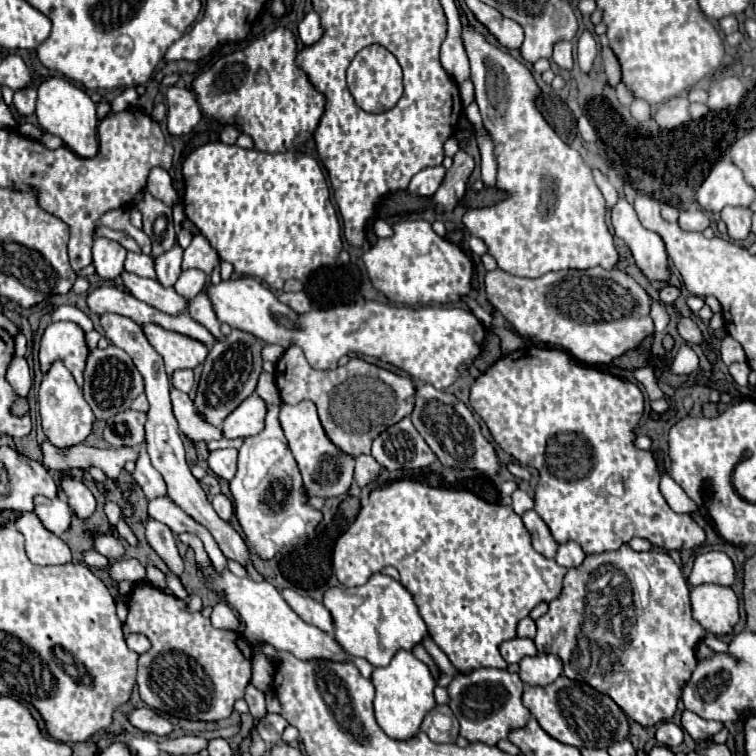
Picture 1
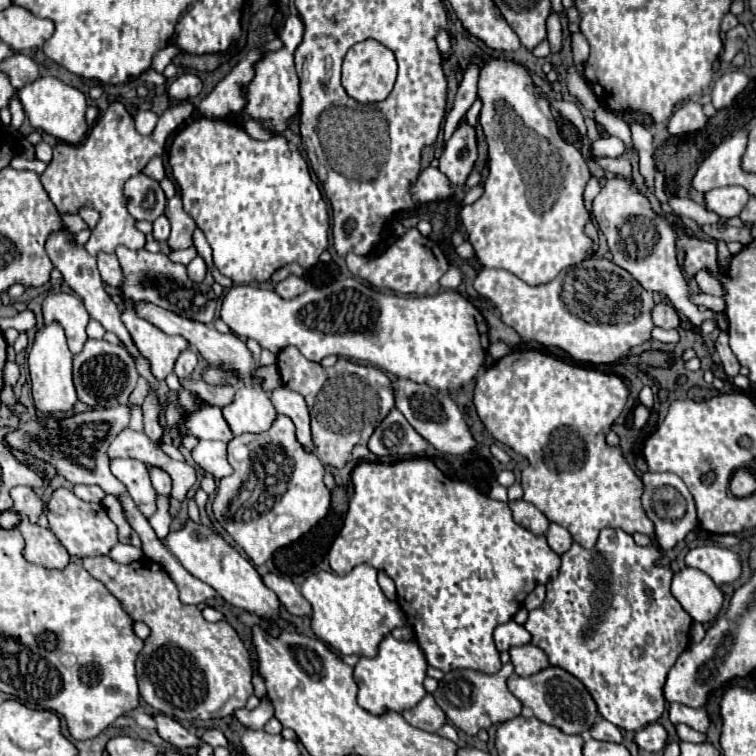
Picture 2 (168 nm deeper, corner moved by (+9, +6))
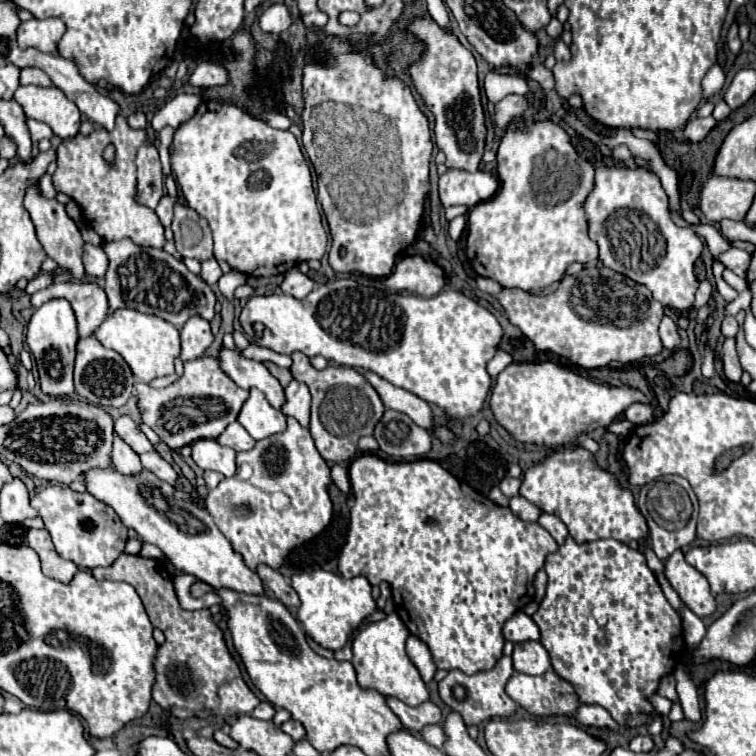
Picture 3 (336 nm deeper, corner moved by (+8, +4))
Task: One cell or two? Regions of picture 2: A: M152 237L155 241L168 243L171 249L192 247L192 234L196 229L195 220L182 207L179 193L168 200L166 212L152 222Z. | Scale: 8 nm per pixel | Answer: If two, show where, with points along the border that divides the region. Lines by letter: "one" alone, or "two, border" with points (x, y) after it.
A: two, border (165, 213), (169, 222), (168, 242)

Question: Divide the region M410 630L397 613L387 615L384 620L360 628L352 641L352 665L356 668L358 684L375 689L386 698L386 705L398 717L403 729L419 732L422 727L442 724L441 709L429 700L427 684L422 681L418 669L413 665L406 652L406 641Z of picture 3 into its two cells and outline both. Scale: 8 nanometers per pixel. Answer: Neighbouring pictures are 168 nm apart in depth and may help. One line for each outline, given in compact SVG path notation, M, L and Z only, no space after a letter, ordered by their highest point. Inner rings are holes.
M397 613L387 615L384 620L360 628L352 641L352 665L356 668L358 684L361 687L375 689L384 697L396 697L411 707L429 700L427 684L422 681L418 669L413 665L406 652L406 641L410 630L401 621Z
M386 697L386 705L398 717L403 729L407 731L419 732L426 725L442 724L443 722L441 709L430 700L411 707L396 697Z

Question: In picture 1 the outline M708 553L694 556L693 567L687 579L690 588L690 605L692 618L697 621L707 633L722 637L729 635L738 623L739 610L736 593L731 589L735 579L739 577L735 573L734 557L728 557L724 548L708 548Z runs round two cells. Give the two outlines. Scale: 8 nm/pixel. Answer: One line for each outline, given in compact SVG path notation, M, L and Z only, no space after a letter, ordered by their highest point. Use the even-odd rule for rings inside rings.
M708 548L708 553L694 556L693 567L687 579L689 586L715 583L732 586L739 577L735 573L734 557L728 557L724 548Z
M704 583L689 588L692 618L707 633L729 635L739 621L739 601L731 586Z

